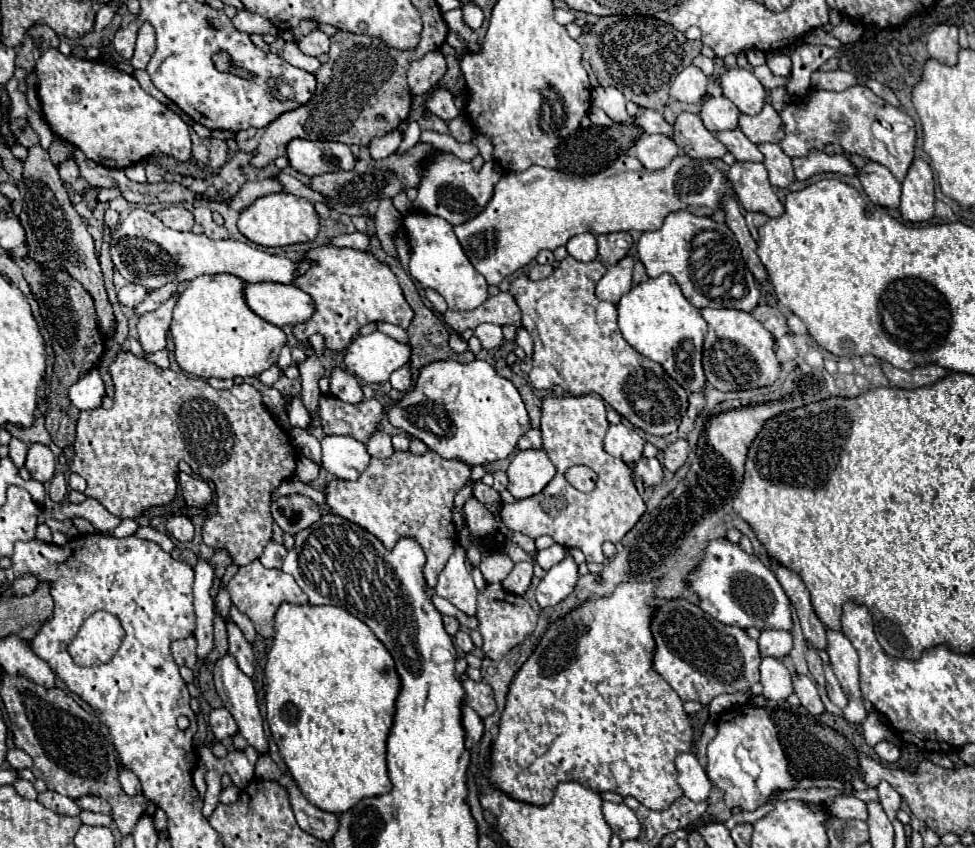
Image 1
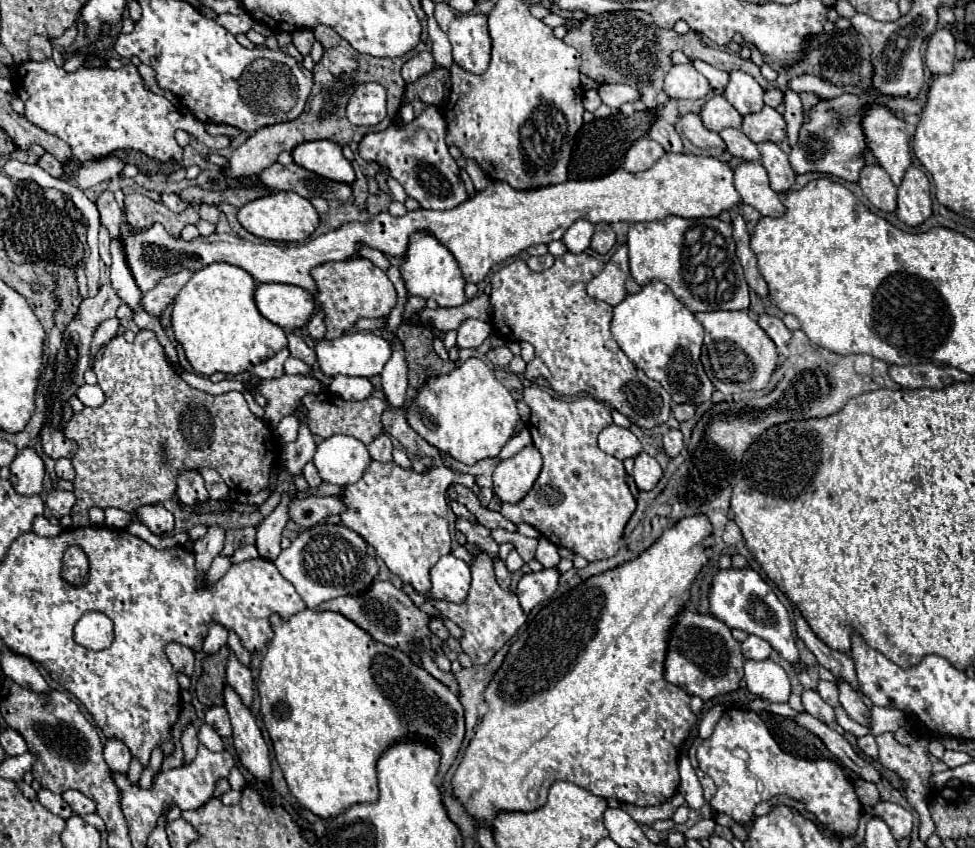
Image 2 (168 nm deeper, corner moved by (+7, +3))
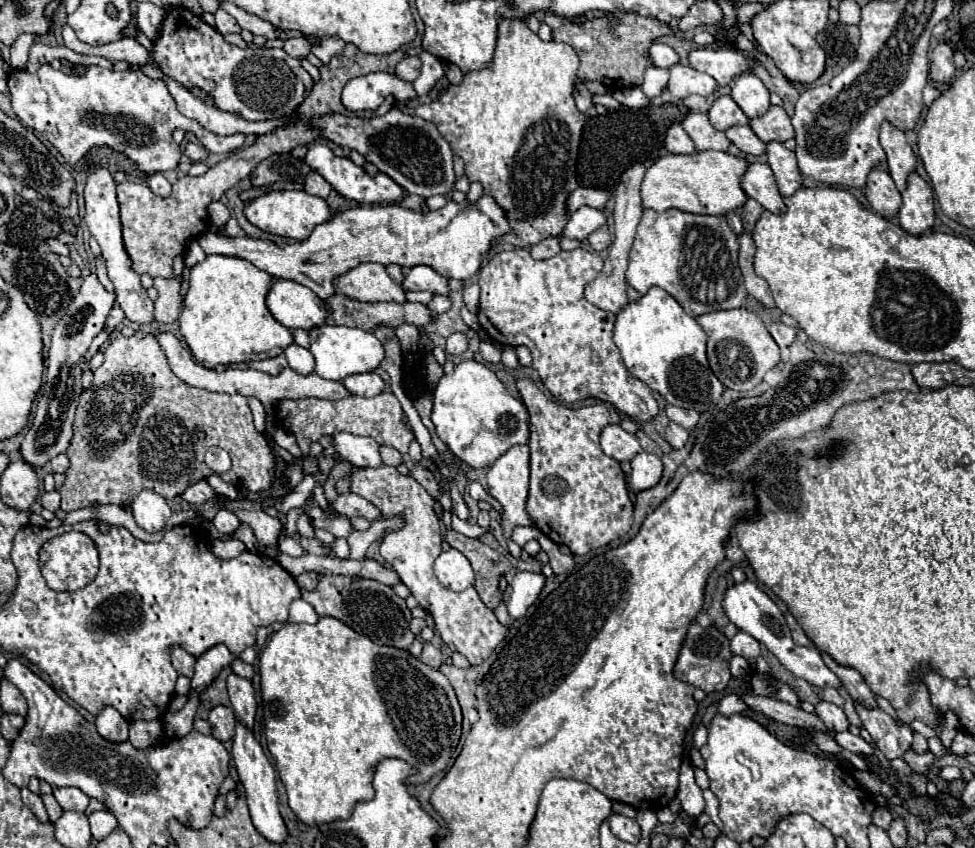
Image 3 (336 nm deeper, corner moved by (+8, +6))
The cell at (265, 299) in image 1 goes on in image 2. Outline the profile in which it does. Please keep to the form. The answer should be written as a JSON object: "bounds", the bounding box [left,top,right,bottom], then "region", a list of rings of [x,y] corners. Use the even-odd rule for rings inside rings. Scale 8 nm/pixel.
{"bounds":[255,283,315,329],"region":[[[261,283],[255,301],[263,317],[283,329],[301,329],[315,313],[315,299],[297,285]]]}

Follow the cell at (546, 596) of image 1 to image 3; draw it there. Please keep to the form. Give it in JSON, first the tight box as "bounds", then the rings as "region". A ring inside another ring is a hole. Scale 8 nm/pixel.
{"bounds":[504,572,546,618],"region":[[[518,572],[504,592],[504,602],[508,606],[510,616],[522,618],[526,614],[526,608],[536,602],[544,584],[546,578],[540,572]]]}

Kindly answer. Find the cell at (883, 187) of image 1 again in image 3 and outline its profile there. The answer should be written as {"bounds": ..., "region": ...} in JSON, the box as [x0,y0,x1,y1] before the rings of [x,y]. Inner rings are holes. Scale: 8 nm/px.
{"bounds":[864,170,900,218],"region":[[[872,170],[868,174],[868,180],[866,180],[866,188],[864,188],[864,194],[870,202],[870,206],[884,218],[892,218],[898,214],[900,210],[900,192],[894,184],[894,180],[890,178],[888,172],[884,170]]]}

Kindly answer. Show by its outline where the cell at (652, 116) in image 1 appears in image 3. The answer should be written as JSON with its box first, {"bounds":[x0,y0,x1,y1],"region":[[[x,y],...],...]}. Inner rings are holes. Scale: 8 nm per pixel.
{"bounds":[664,122,696,154],"region":[[[678,122],[672,124],[670,130],[666,130],[664,148],[672,154],[692,154],[692,152],[696,152],[696,148],[692,148],[692,140],[688,138],[688,134],[682,130],[682,126]]]}

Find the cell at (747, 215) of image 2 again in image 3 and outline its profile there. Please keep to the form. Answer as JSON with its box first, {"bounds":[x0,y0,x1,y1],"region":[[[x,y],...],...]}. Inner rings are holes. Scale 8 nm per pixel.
{"bounds":[742,200,764,232],"region":[[[748,200],[744,206],[742,206],[742,224],[744,224],[744,230],[746,232],[752,232],[756,220],[760,218],[760,214],[764,212],[764,208],[756,202],[756,200]]]}

